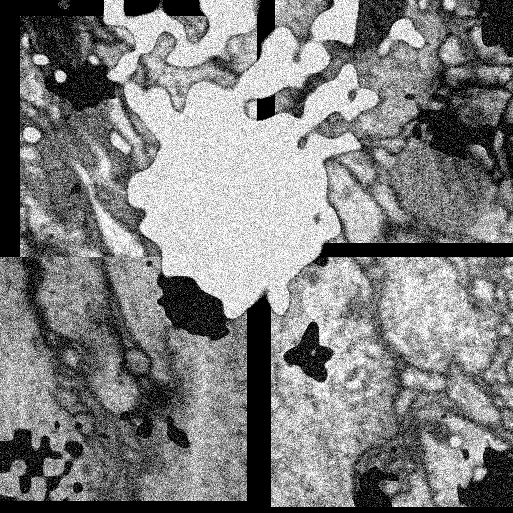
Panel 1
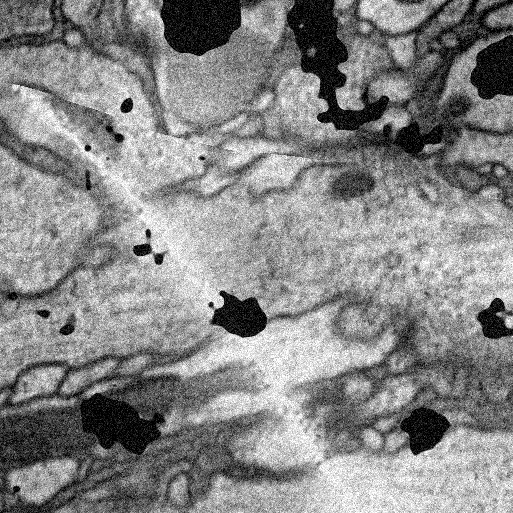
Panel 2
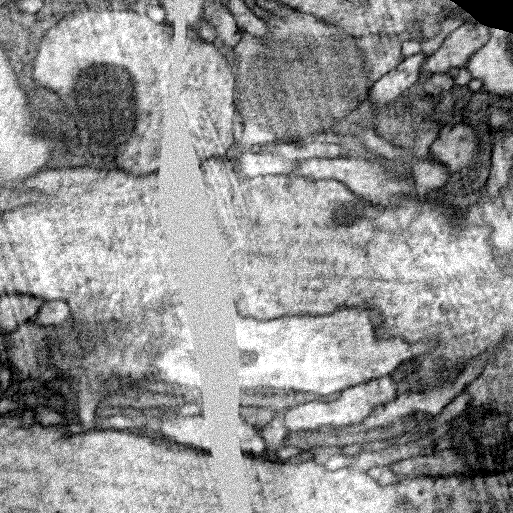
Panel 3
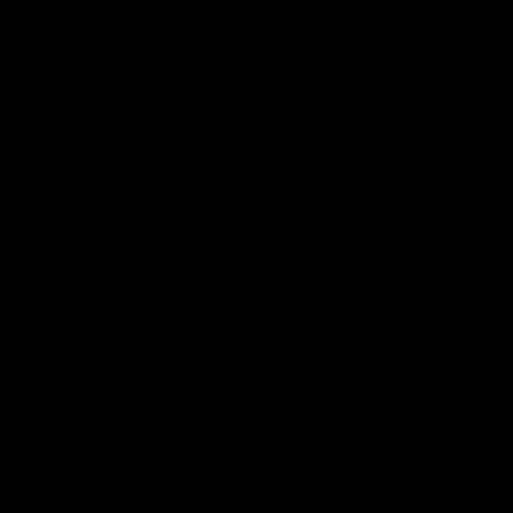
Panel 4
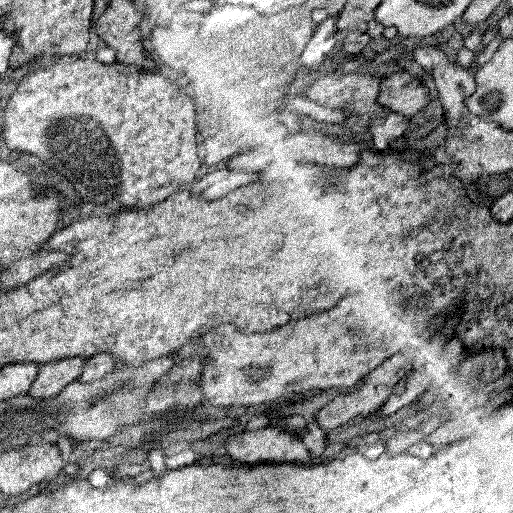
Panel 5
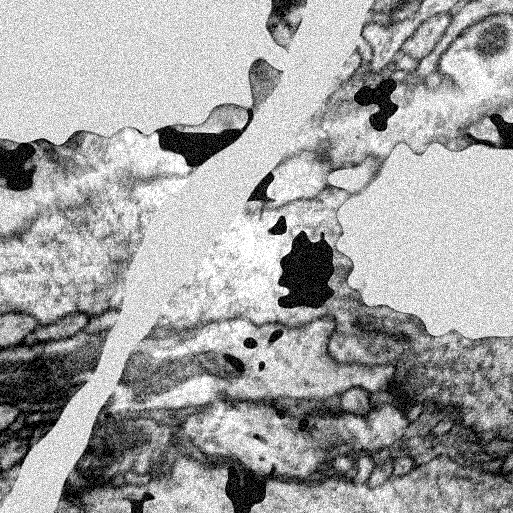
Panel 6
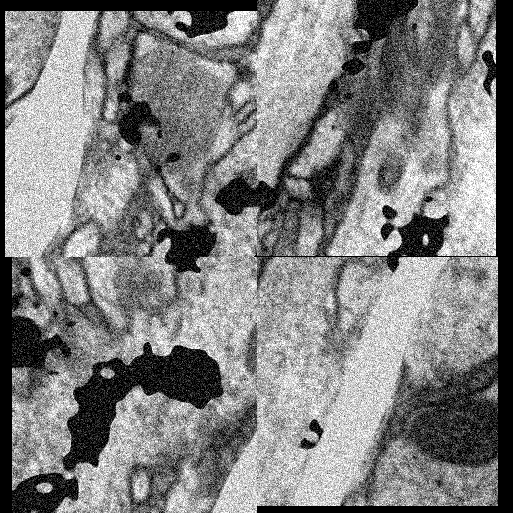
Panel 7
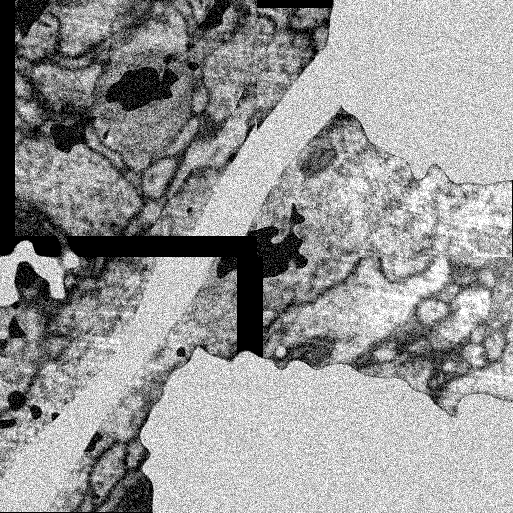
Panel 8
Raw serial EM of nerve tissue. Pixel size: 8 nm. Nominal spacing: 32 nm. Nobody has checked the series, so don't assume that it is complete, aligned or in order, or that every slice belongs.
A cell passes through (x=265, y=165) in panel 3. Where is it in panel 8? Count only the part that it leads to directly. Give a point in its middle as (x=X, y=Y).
(x=151, y=214)

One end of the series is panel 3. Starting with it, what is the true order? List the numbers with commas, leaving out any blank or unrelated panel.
3, 5, 7, 2, 8, 6, 1

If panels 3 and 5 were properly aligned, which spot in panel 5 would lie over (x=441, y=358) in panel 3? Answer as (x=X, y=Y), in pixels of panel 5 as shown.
(x=424, y=308)

